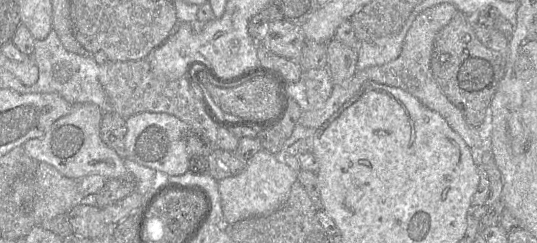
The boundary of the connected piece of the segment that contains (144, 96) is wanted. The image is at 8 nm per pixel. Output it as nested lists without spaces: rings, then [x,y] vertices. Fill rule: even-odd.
[[[147,59],[129,61],[98,60],[98,78],[112,110],[124,119],[142,112],[166,113],[185,122],[195,132],[206,136],[212,147],[217,146],[218,128],[192,94],[185,78],[170,80],[156,75]]]

